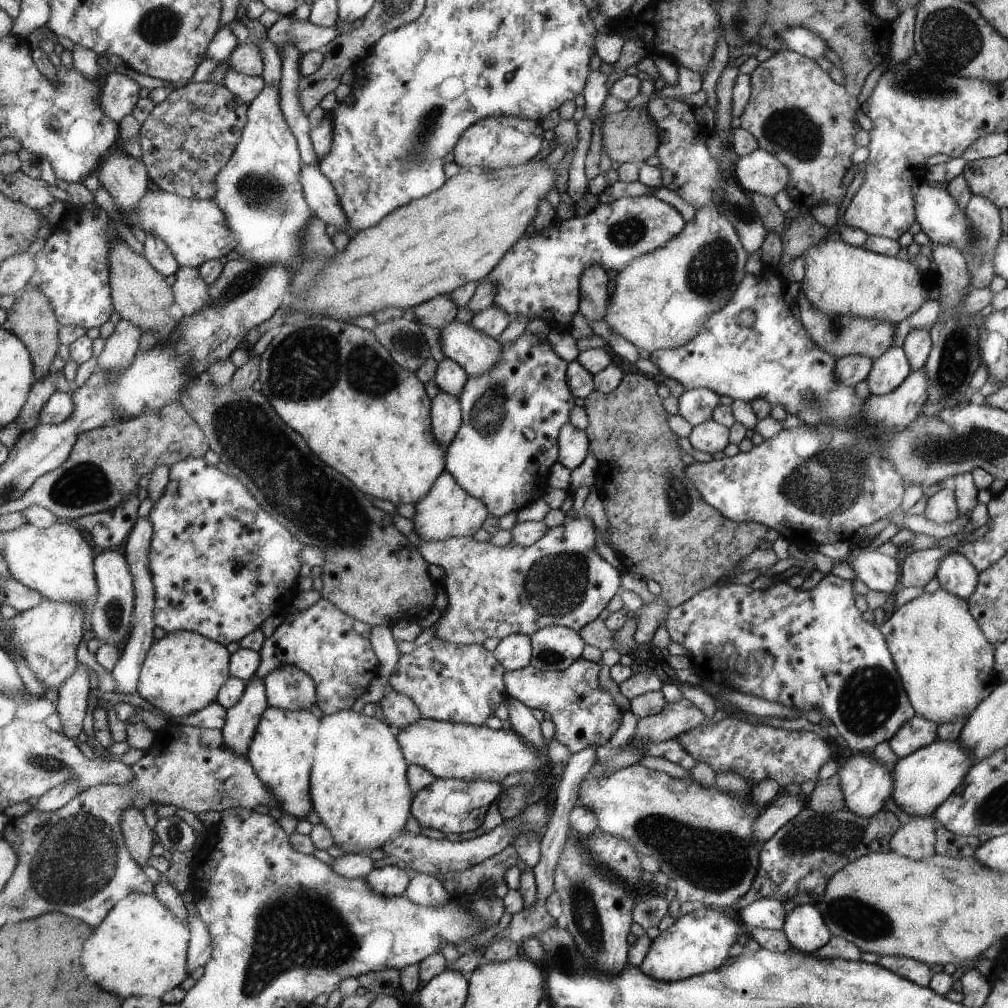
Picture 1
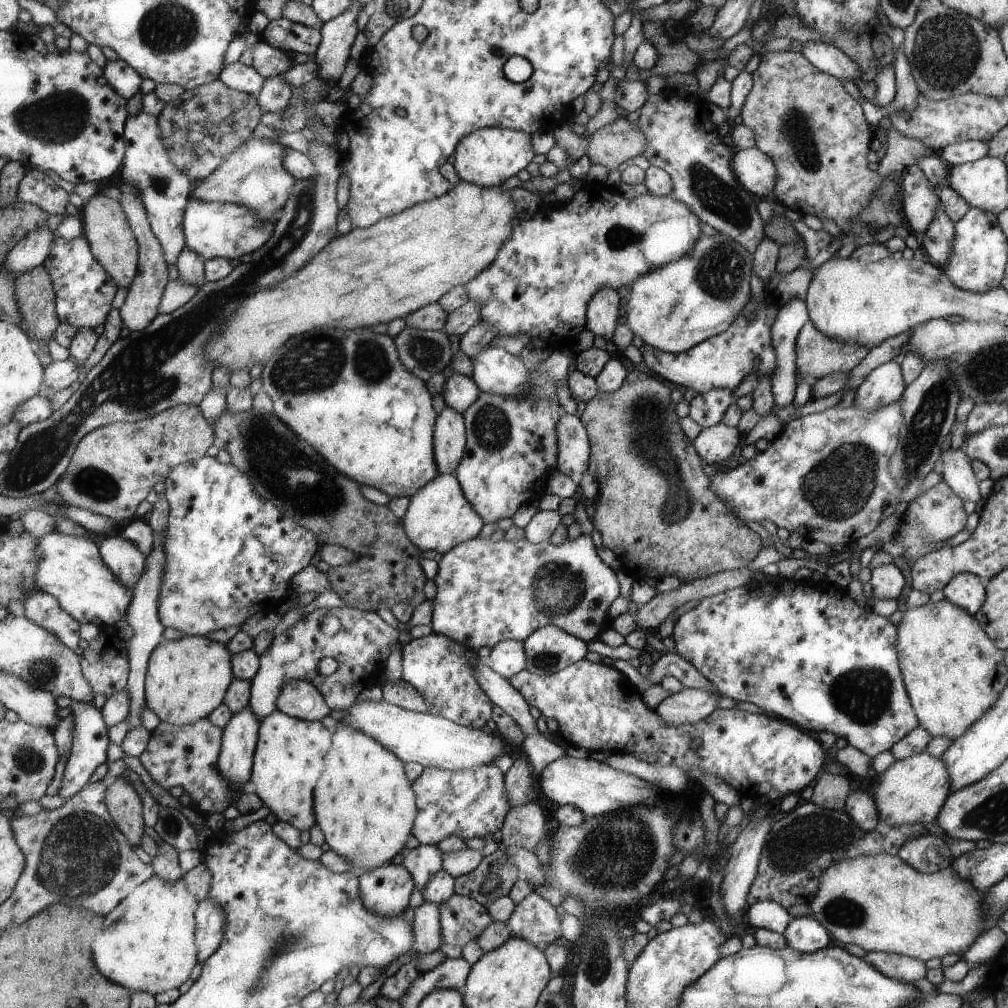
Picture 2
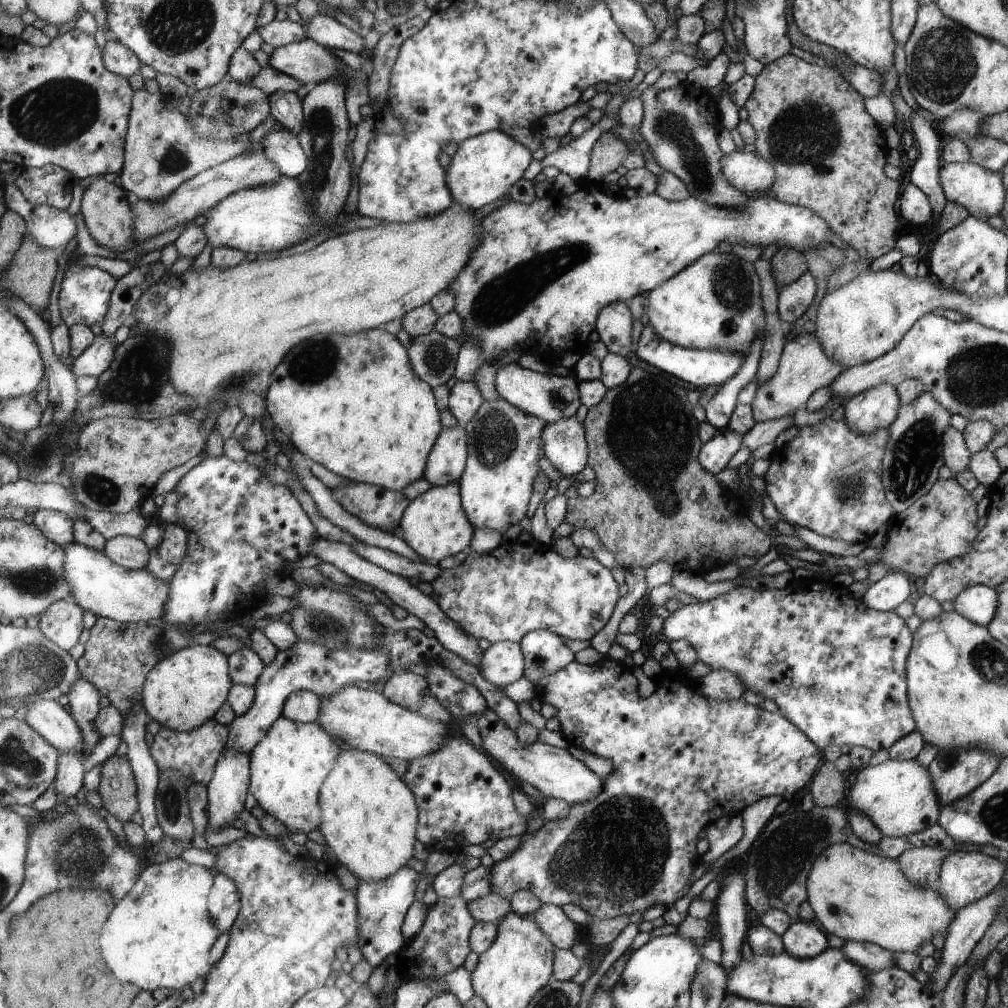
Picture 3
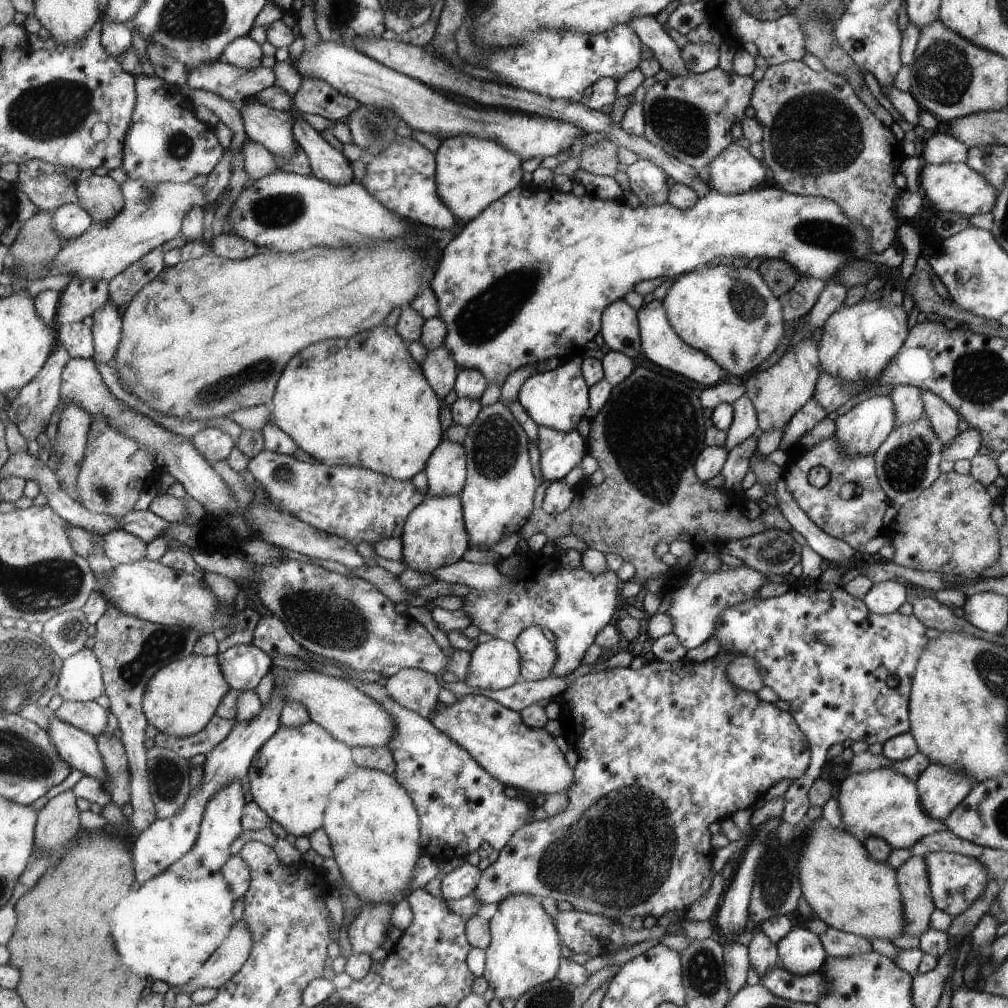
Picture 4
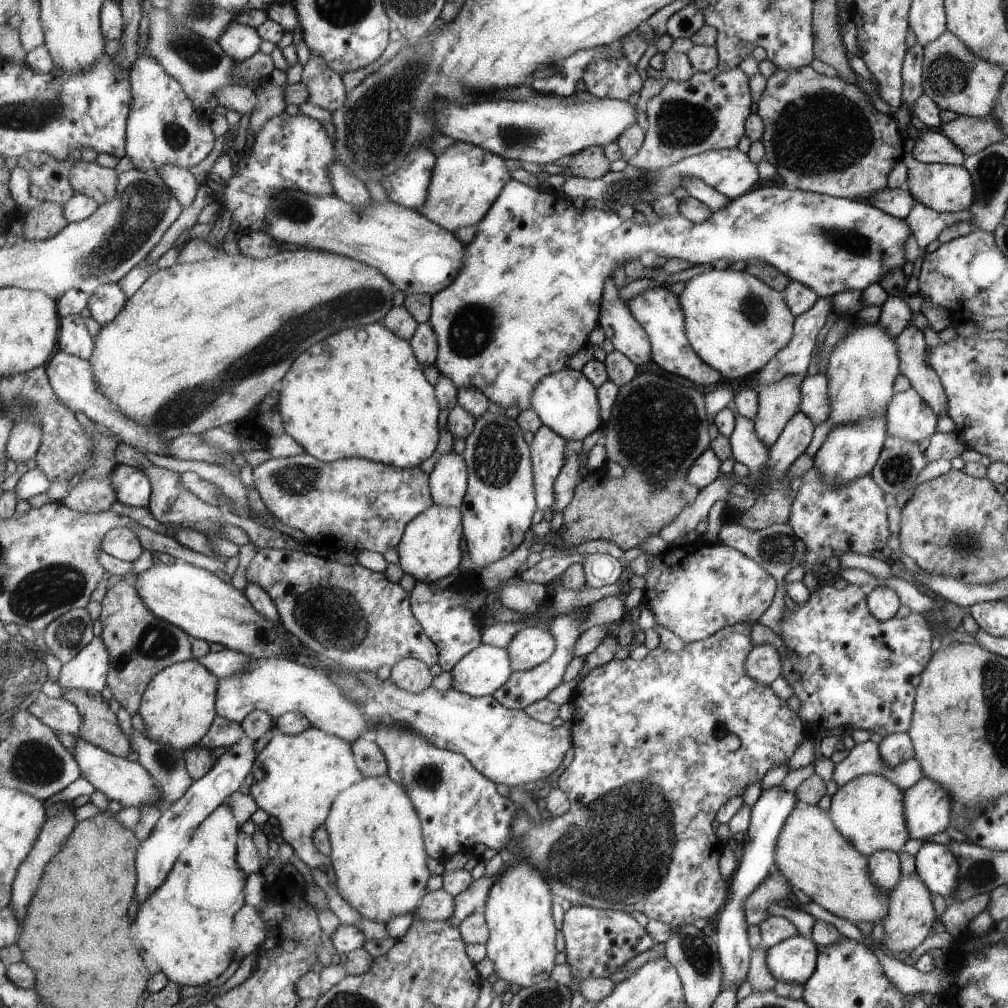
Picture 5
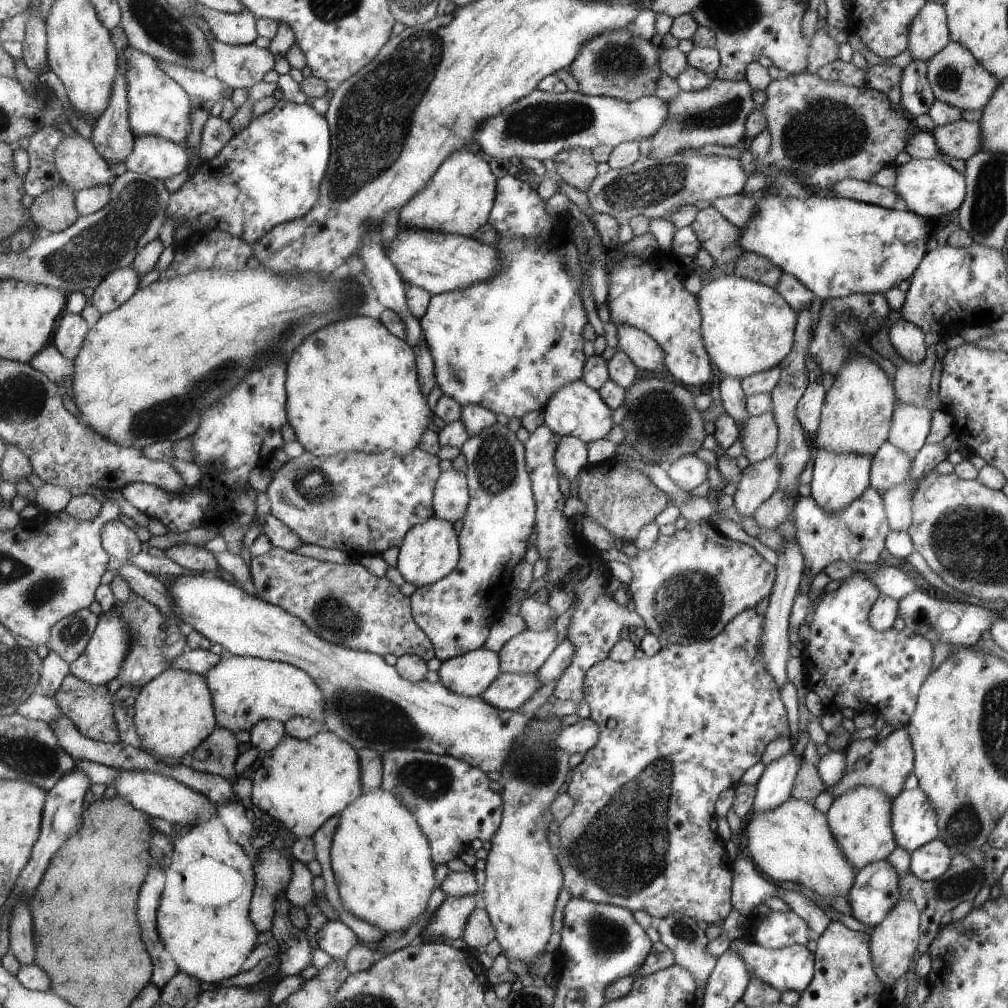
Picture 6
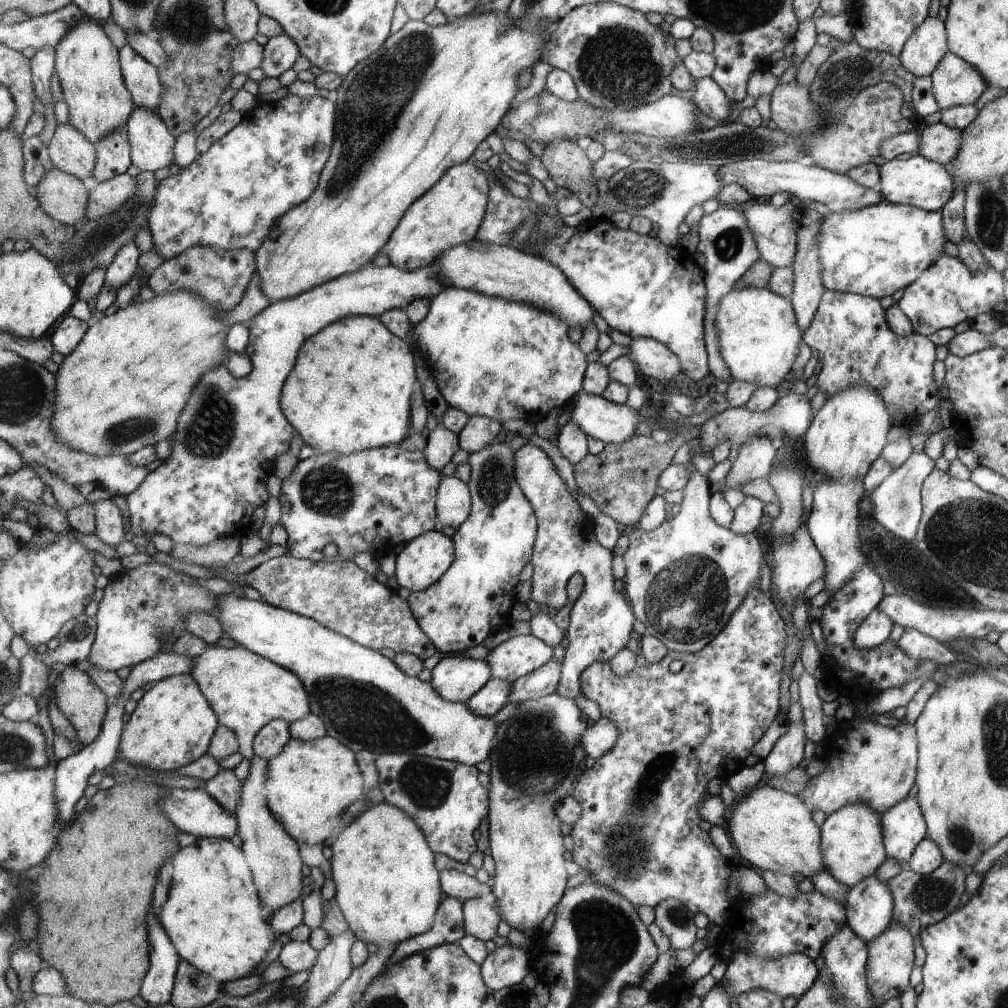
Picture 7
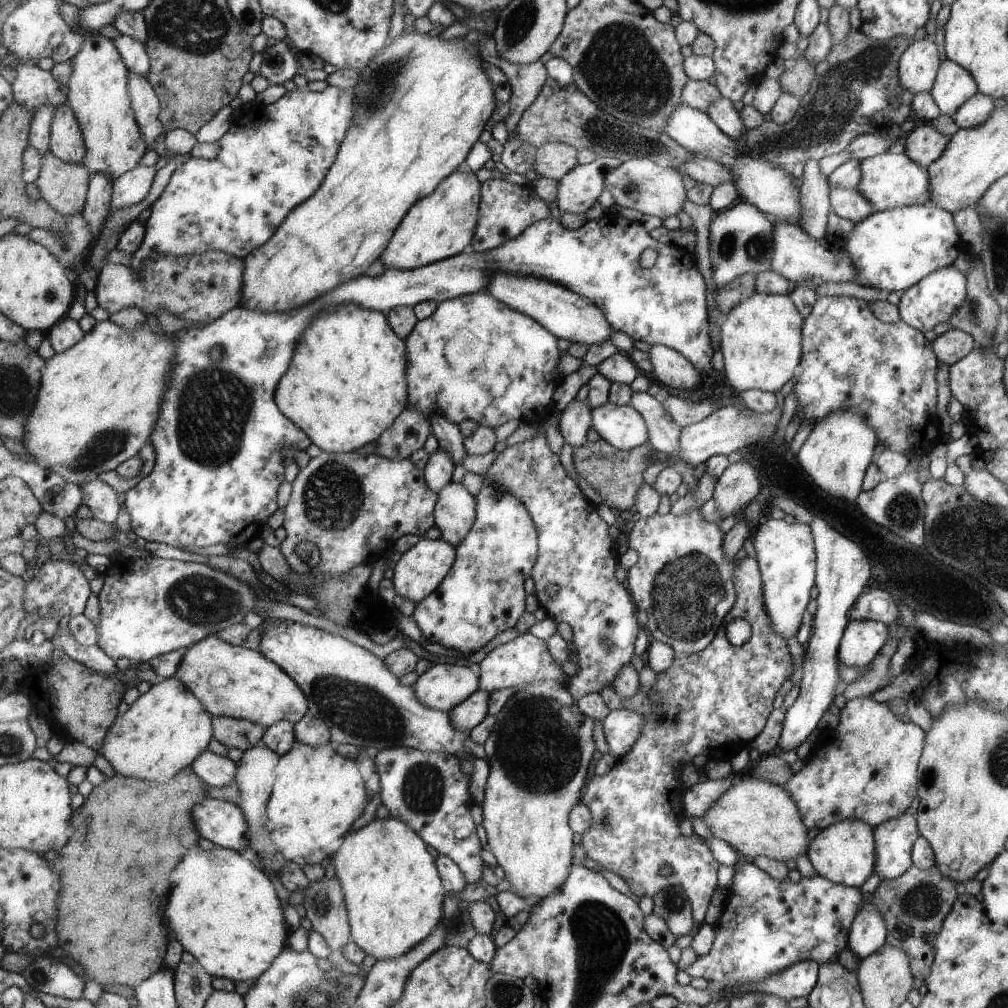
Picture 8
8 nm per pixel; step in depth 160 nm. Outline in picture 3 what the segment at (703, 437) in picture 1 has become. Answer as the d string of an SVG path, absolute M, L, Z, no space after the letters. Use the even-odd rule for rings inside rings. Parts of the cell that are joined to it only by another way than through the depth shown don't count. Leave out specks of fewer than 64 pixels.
M727 427L716 430L716 433L701 447L701 466L712 475L723 470L731 456L741 447L741 439L739 433Z

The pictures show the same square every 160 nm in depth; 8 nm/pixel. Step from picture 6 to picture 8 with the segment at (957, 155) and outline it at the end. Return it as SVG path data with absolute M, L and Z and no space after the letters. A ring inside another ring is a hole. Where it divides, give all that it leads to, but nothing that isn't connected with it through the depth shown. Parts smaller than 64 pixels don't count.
M920 122L900 141L904 146L903 154L925 169L933 159L938 157L938 154L941 154L948 138L937 132L931 124Z

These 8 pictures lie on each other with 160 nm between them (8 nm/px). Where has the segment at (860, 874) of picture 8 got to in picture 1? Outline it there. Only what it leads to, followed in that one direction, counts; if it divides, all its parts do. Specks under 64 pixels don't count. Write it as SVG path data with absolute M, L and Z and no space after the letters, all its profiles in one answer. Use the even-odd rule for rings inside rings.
M935 739L931 744L918 748L911 755L897 759L892 766L892 794L896 806L911 817L929 816L952 794L971 766L968 750L965 751L958 740Z

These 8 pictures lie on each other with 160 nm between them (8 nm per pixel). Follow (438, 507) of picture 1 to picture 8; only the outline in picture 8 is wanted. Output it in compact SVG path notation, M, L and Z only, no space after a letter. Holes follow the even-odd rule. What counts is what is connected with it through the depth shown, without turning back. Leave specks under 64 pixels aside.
M422 538L411 550L401 556L393 569L394 575L391 580L395 591L399 596L405 596L415 604L425 600L444 582L456 562L456 554L456 546L445 539L425 540Z

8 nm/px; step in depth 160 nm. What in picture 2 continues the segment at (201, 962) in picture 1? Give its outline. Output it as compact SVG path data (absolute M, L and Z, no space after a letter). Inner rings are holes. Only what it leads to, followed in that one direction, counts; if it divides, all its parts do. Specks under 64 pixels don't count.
M209 894L196 912L196 943L200 948L199 962L205 964L224 941L228 923L226 910Z

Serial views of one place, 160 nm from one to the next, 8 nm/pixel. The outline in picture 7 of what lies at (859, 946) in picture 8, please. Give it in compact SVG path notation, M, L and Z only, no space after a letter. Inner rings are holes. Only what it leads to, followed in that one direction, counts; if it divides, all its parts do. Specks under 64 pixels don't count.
M874 875L849 887L845 900L847 925L867 944L878 937L892 920L892 894L886 882L879 882Z

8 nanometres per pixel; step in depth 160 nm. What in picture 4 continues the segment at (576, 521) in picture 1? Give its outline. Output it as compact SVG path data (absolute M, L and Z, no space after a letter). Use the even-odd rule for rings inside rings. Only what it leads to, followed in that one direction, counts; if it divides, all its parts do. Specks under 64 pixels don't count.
M526 551L525 563L521 572L506 578L497 590L471 589L464 596L465 611L471 625L477 625L483 632L492 634L495 639L514 641L526 628L540 626L547 628L557 638L562 657L552 668L553 678L568 677L581 666L583 656L594 643L594 636L611 621L615 602L618 602L619 577L607 570L601 574L589 572L583 565L578 569L565 568L553 555L538 556Z

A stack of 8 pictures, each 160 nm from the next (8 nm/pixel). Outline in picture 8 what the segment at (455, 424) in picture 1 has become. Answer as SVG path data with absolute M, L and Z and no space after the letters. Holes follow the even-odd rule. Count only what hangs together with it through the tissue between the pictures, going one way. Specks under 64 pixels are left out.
M449 482L440 492L439 500L436 504L436 526L441 531L441 539L445 539L453 546L458 546L464 542L465 537L472 530L476 523L476 506L477 499L465 488L463 483Z

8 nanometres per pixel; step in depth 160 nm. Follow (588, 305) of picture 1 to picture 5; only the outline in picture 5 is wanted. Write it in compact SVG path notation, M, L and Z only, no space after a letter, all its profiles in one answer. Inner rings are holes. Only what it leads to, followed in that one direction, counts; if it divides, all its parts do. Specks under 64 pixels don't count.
M610 276L603 282L598 326L613 345L636 366L647 364L649 341L644 327L629 312L627 304L617 298L617 290Z

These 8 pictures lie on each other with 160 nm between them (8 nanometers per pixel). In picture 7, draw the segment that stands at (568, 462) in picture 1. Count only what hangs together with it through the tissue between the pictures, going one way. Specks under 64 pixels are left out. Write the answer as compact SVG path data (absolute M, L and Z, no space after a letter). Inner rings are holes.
M529 442L517 443L516 477L536 510L538 537L532 554L533 575L531 598L543 609L554 613L569 602L567 584L571 576L581 574L585 588L574 602L565 644L562 677L558 686L561 696L575 699L582 692L581 675L593 663L608 662L629 640L632 608L615 592L611 576L611 551L595 542L592 519L583 513L577 498L569 492L549 454Z

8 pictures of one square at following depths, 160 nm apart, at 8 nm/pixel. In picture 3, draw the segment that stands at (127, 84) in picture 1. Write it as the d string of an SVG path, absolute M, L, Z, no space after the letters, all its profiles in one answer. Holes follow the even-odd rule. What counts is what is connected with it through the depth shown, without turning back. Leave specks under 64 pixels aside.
M111 39L103 51L105 64L111 72L125 78L131 78L133 74L139 73L142 62L140 56L122 40Z

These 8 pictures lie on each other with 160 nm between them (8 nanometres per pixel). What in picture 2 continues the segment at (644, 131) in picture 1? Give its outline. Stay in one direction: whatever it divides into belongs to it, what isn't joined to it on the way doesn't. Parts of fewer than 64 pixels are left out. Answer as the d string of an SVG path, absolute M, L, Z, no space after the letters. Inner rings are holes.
M619 118L593 132L587 155L591 164L601 164L609 170L641 155L645 146L647 141L638 126L635 128L625 118Z

